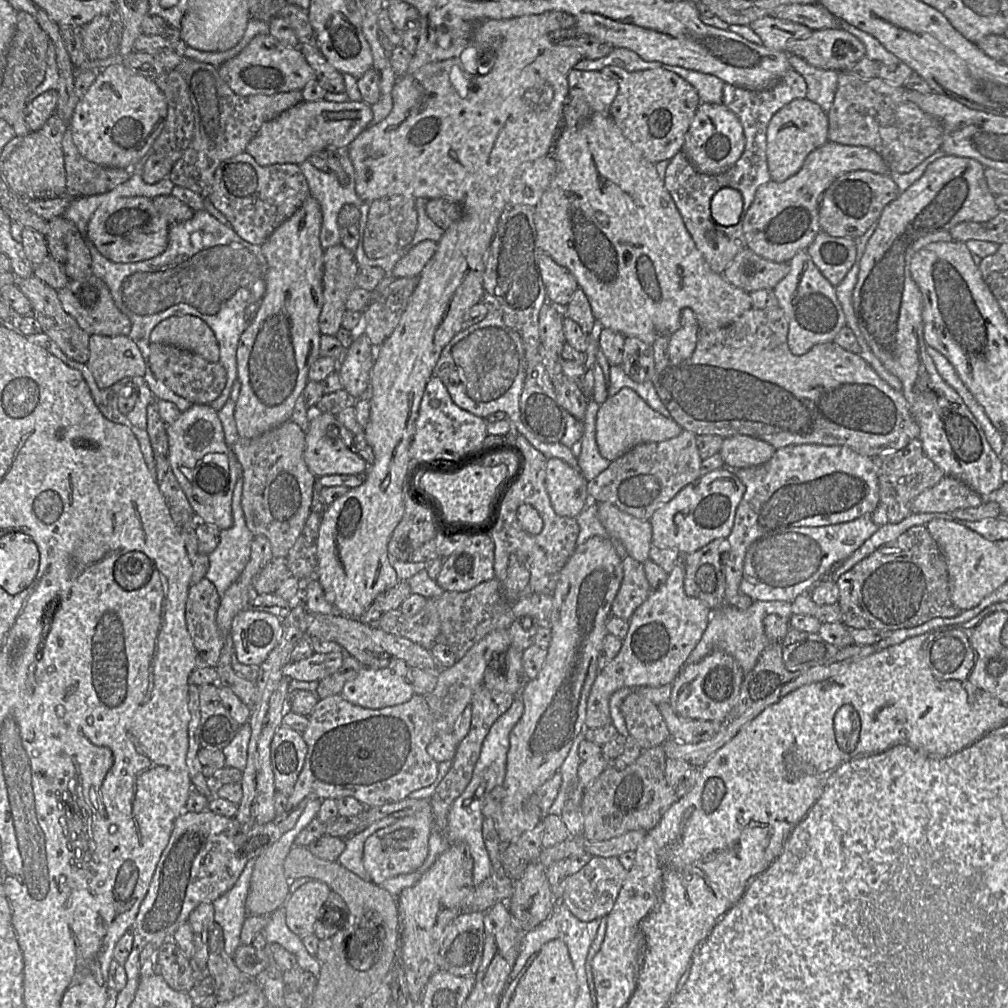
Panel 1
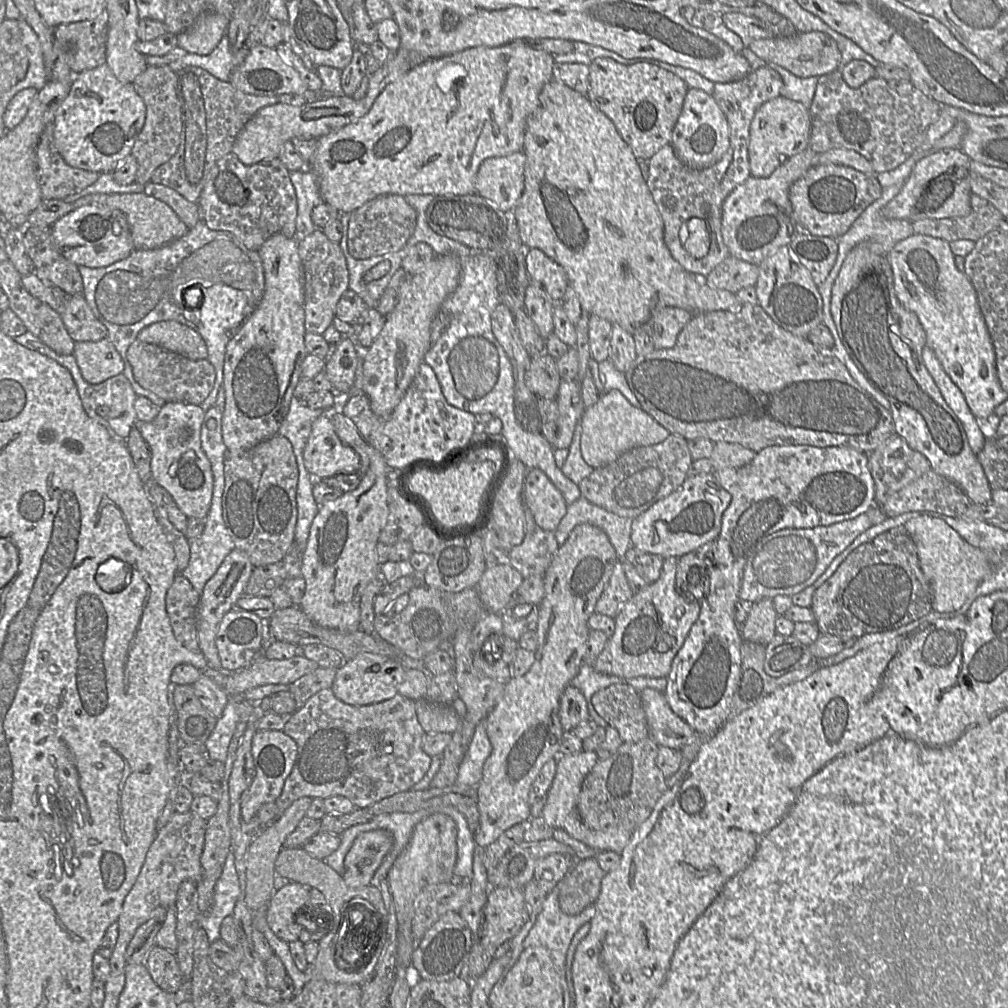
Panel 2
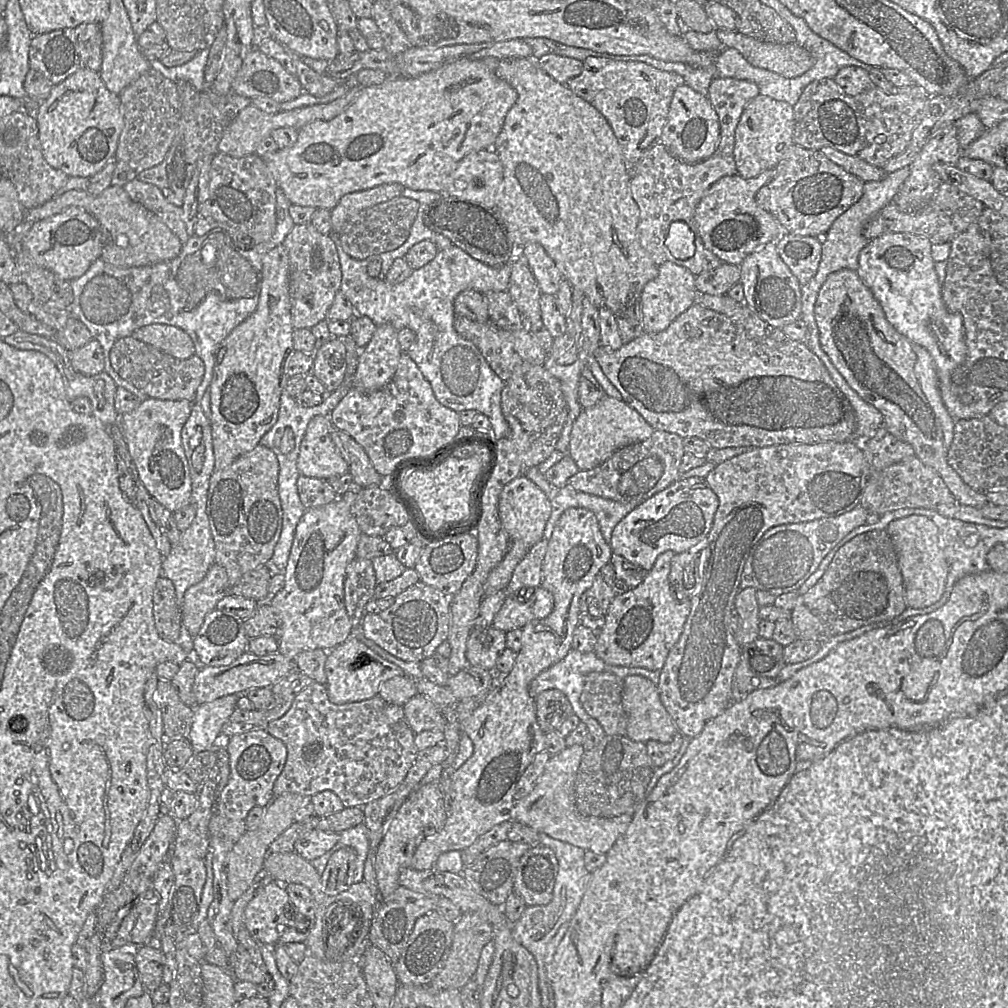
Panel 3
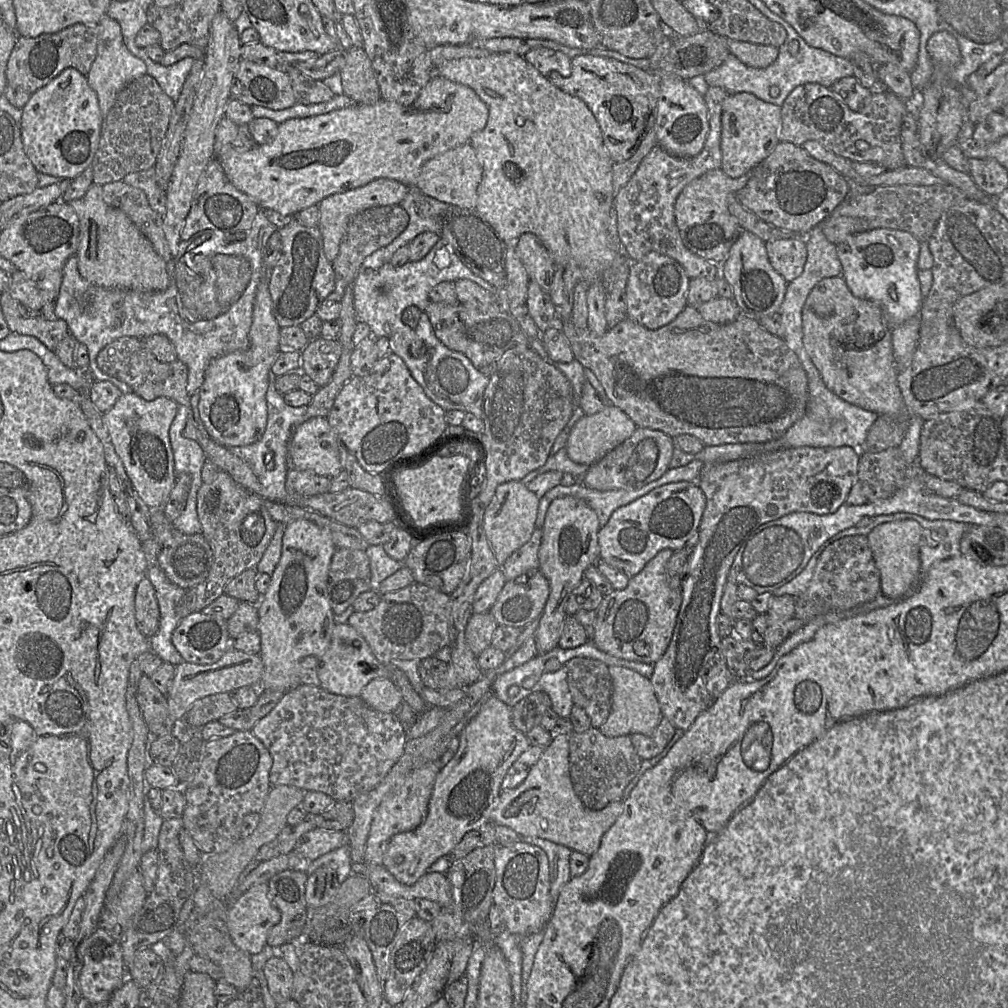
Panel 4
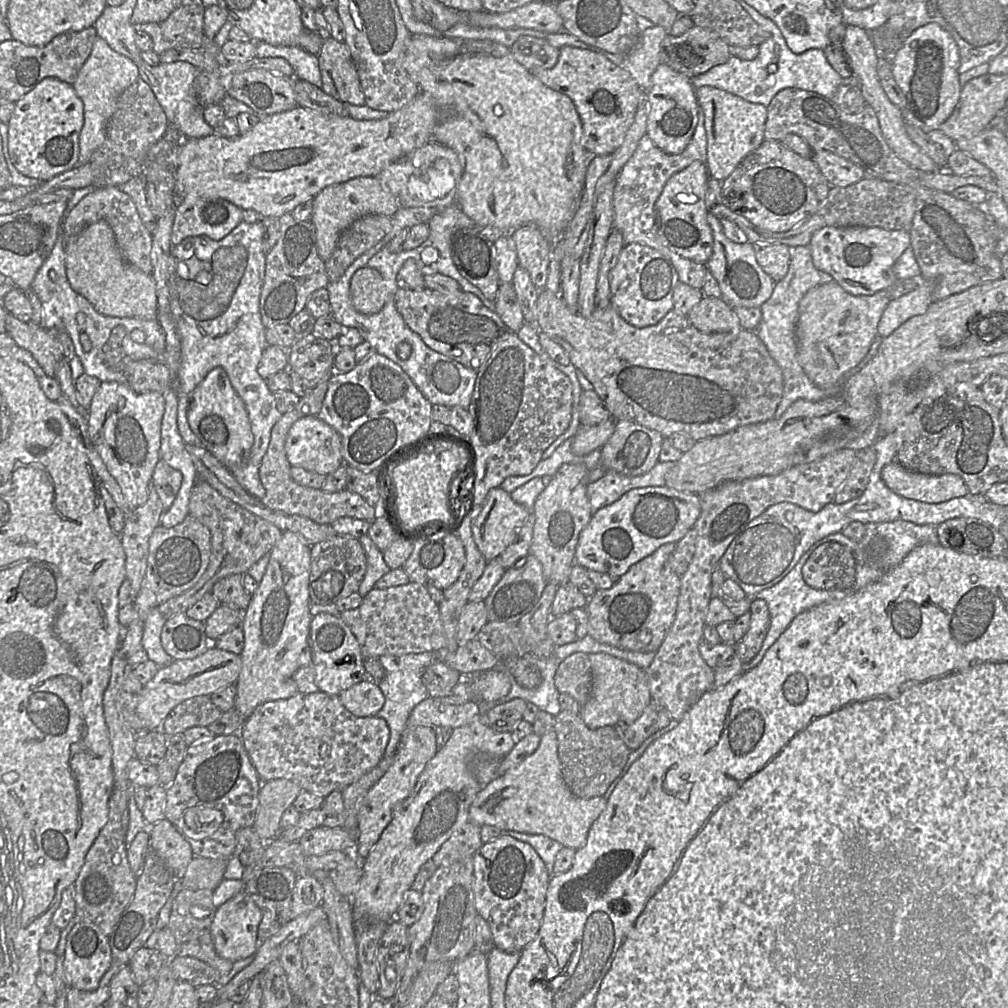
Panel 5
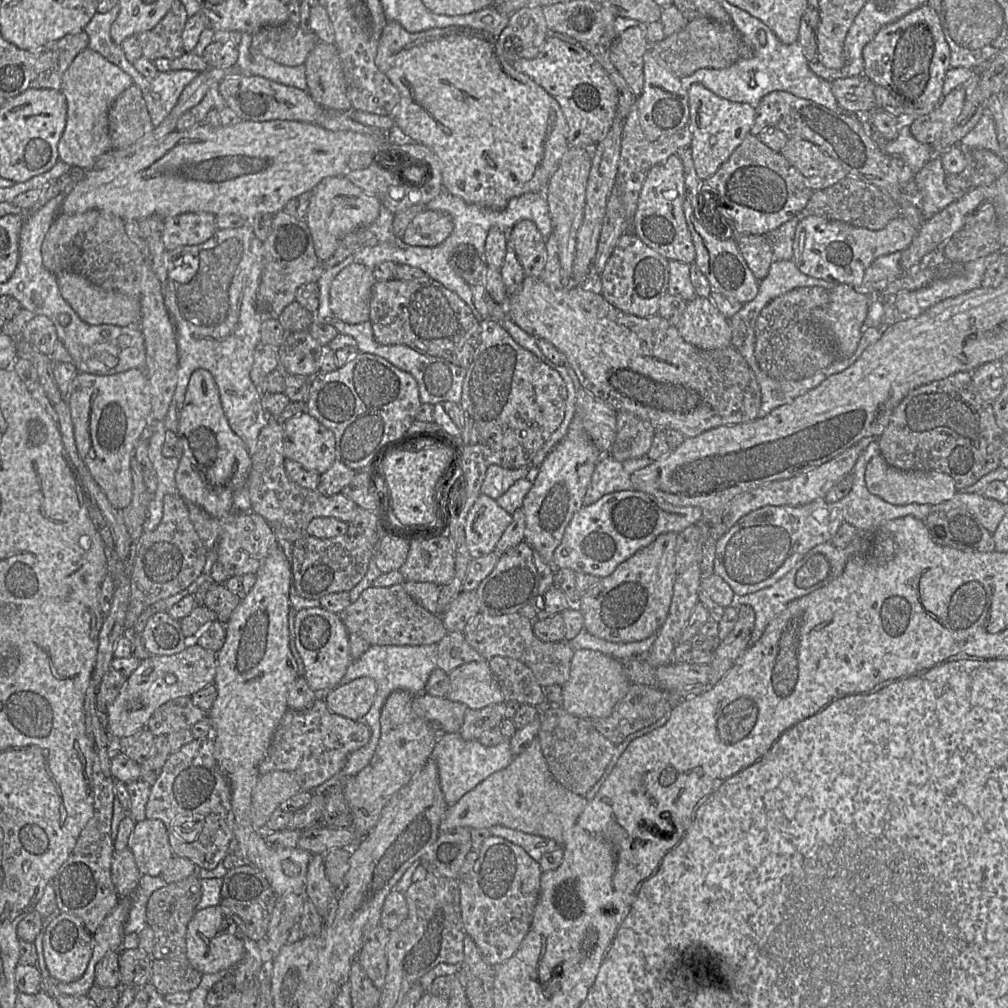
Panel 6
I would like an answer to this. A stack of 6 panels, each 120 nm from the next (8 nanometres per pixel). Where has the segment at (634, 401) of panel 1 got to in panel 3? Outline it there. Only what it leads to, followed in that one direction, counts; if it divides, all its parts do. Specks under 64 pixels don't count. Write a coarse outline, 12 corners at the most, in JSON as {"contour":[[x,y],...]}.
{"contour":[[623,400],[582,409],[568,454],[580,471],[654,428]]}

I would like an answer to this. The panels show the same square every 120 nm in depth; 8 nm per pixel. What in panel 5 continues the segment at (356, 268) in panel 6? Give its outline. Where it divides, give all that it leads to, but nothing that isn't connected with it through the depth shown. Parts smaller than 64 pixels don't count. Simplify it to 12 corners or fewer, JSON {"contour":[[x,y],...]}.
{"contour":[[358,269],[350,298],[359,313],[378,313],[388,301],[379,271]]}

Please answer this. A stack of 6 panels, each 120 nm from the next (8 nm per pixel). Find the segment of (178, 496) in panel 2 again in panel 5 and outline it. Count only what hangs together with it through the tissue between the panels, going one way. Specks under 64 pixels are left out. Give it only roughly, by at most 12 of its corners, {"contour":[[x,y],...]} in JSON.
{"contour":[[102,382],[86,411],[131,509],[160,460],[165,398]]}

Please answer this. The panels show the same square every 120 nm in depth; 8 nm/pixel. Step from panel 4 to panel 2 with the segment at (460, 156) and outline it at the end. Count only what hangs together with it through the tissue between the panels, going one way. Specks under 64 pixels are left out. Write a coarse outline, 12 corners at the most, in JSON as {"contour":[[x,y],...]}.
{"contour":[[522,152],[485,159],[475,194],[511,213],[524,189]]}

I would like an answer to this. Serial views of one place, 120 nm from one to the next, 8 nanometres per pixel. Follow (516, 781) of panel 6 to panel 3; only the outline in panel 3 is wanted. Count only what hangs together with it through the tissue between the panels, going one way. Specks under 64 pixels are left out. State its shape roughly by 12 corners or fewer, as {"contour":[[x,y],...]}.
{"contour":[[586,749],[552,754],[513,822],[599,854],[632,814],[582,815],[576,774]]}

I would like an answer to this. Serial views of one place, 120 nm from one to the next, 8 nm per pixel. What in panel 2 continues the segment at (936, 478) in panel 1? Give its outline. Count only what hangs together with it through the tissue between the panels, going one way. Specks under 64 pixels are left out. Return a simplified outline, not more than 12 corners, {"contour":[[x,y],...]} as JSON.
{"contour":[[896,434],[870,452],[877,504],[931,470]]}

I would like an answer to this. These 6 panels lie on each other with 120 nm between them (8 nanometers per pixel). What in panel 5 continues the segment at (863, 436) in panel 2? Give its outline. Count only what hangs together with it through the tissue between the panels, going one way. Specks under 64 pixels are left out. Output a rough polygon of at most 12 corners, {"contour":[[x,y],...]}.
{"contour":[[540,289],[557,341],[615,420],[696,442],[776,417],[755,330],[636,327]]}

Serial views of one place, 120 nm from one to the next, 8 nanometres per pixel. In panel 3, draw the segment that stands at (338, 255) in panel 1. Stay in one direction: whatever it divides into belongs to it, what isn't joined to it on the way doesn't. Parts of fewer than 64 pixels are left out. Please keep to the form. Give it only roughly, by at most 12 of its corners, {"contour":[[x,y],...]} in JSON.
{"contour":[[295,225],[289,255],[294,329],[326,320],[342,272],[331,236]]}

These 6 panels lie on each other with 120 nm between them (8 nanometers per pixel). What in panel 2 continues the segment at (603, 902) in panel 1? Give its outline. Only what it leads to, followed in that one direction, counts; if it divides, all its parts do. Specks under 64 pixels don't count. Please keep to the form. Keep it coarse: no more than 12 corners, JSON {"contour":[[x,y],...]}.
{"contour":[[596,858],[576,862],[557,884],[562,911],[593,906],[606,872]]}

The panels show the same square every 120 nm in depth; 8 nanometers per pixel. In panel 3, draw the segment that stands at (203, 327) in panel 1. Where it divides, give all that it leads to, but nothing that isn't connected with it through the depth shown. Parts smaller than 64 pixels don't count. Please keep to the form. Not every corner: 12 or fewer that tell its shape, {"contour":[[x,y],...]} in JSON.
{"contour":[[150,324],[131,336],[178,359],[195,355],[191,337]]}

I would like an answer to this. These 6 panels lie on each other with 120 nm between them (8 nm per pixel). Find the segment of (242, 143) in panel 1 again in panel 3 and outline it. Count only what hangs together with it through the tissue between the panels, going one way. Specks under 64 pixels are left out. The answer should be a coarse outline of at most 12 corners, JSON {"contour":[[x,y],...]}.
{"contour":[[176,82],[180,118],[160,164],[137,179],[181,206],[199,158],[252,99]]}

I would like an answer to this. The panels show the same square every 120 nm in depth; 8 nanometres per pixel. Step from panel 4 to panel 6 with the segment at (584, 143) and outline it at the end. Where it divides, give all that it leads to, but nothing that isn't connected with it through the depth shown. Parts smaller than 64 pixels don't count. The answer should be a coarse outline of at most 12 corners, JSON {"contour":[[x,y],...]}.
{"contour":[[450,26],[375,63],[444,192],[502,210],[569,150],[558,102]]}

